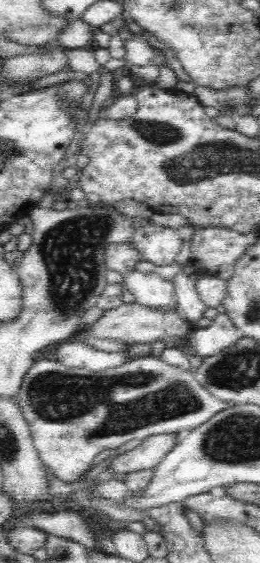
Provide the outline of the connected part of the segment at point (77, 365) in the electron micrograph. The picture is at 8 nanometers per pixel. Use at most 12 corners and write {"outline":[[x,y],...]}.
{"outline":[[65,343],[58,363],[92,373],[119,369],[126,352],[98,351],[85,343]]}

